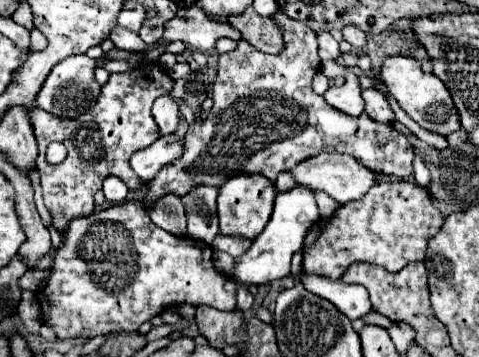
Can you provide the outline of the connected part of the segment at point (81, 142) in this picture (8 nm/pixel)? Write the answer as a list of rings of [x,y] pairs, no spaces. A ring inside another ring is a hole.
[[[143,65],[129,73],[113,73],[103,85],[99,103],[79,119],[59,119],[47,111],[31,107],[27,111],[33,133],[39,145],[39,173],[43,187],[45,207],[53,215],[53,225],[59,233],[67,231],[69,221],[77,217],[89,217],[95,209],[93,195],[101,189],[105,177],[119,177],[129,189],[141,189],[143,181],[129,167],[129,157],[149,147],[157,137],[159,129],[151,115],[151,105],[159,95],[167,95],[173,87],[173,79],[157,65]],[[51,141],[61,141],[67,147],[67,159],[63,165],[49,165],[45,151]]]

